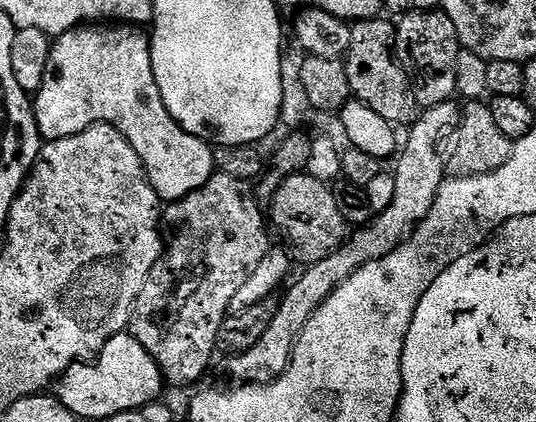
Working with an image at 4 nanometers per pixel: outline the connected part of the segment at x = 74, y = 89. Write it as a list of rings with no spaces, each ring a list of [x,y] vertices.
[[[83,25],[58,36],[51,45],[45,81],[33,99],[35,120],[40,136],[47,141],[76,135],[95,123],[113,125],[127,138],[129,145],[133,145],[137,157],[141,157],[143,168],[147,170],[149,181],[160,200],[184,199],[211,179],[216,170],[215,152],[203,140],[181,129],[169,109],[165,109],[161,89],[157,89],[157,81],[153,77],[151,41],[139,31],[142,30],[131,25]]]

